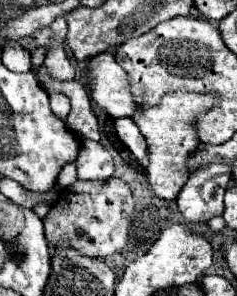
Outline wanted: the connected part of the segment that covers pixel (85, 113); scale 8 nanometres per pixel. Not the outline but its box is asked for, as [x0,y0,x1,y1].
[35,67,99,141]

